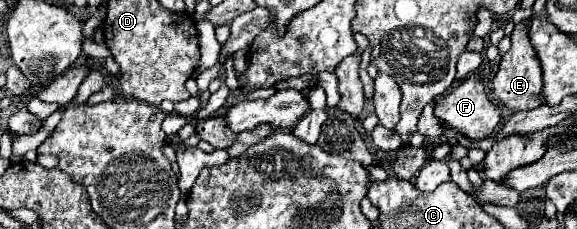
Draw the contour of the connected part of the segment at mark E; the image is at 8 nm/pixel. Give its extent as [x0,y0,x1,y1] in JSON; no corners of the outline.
[493,22,543,110]

